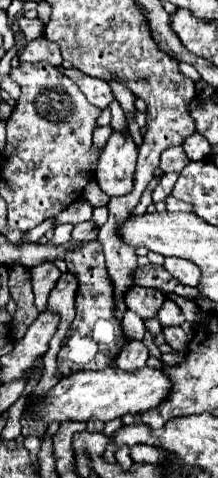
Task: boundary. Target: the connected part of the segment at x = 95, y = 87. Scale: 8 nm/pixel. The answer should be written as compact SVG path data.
M61 68L61 72L63 72L67 78L71 78L71 80L79 86L79 90L85 94L85 98L87 98L93 106L97 106L99 110L107 108L109 102L113 100L113 92L111 92L111 88L109 88L107 82L97 80L97 78L89 76L89 74L85 74L85 72L77 72L77 68L67 68L67 70Z

